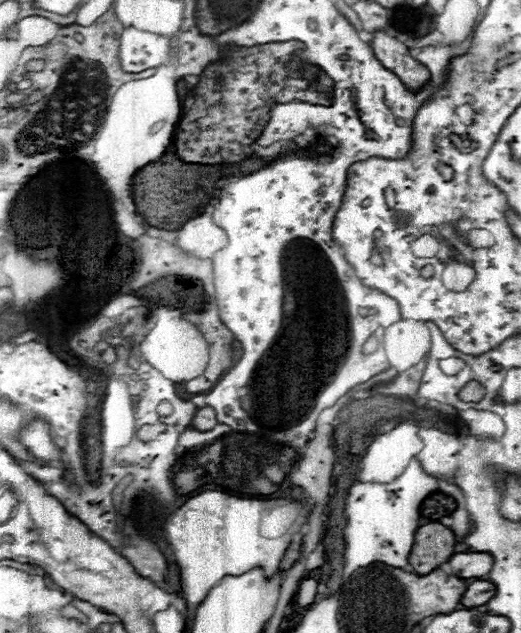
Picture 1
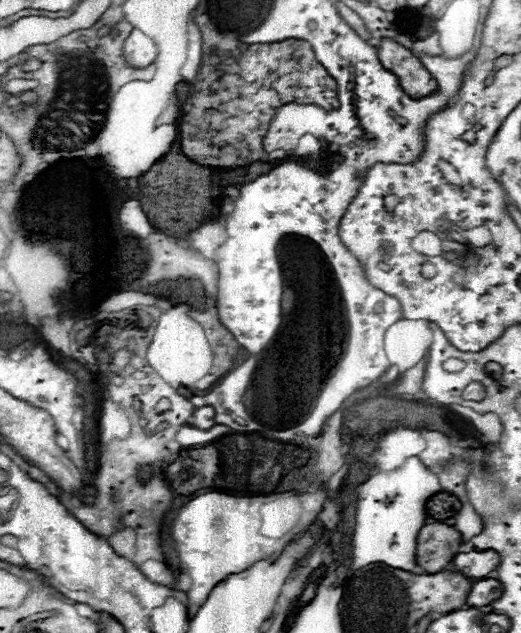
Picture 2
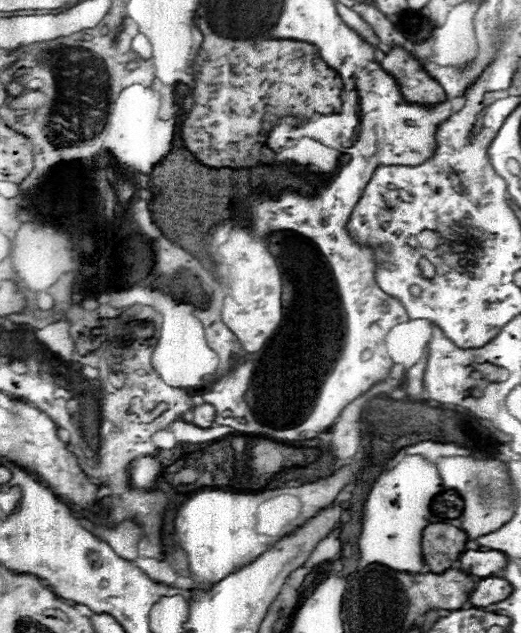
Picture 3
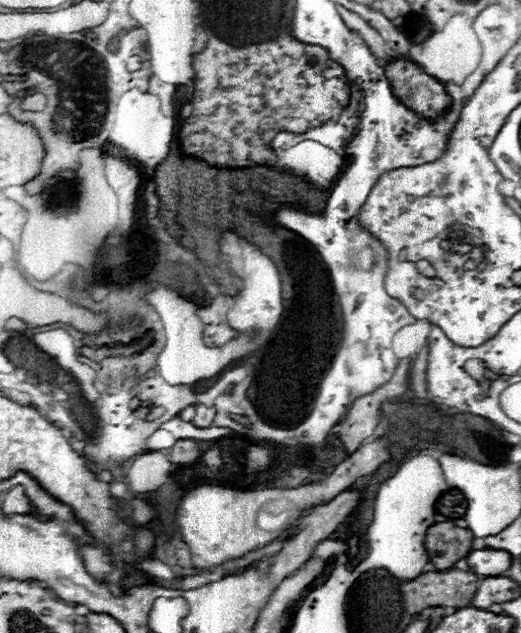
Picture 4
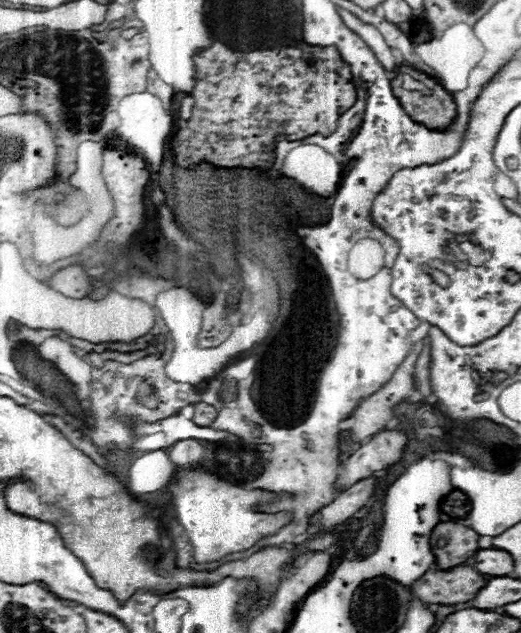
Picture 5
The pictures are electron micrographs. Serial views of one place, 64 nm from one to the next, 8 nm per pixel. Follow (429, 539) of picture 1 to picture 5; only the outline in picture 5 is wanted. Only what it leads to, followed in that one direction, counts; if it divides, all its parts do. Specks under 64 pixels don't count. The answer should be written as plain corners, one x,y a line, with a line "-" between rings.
440,522
432,530
430,548
440,570
454,568
478,550
478,534
472,528
460,526
456,522

